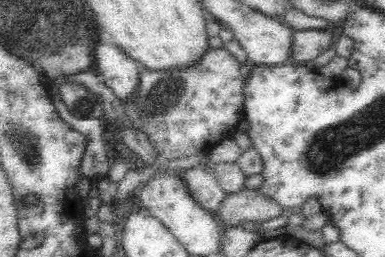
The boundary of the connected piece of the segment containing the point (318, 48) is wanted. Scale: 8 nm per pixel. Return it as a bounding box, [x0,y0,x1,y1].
[291,29,338,63]

